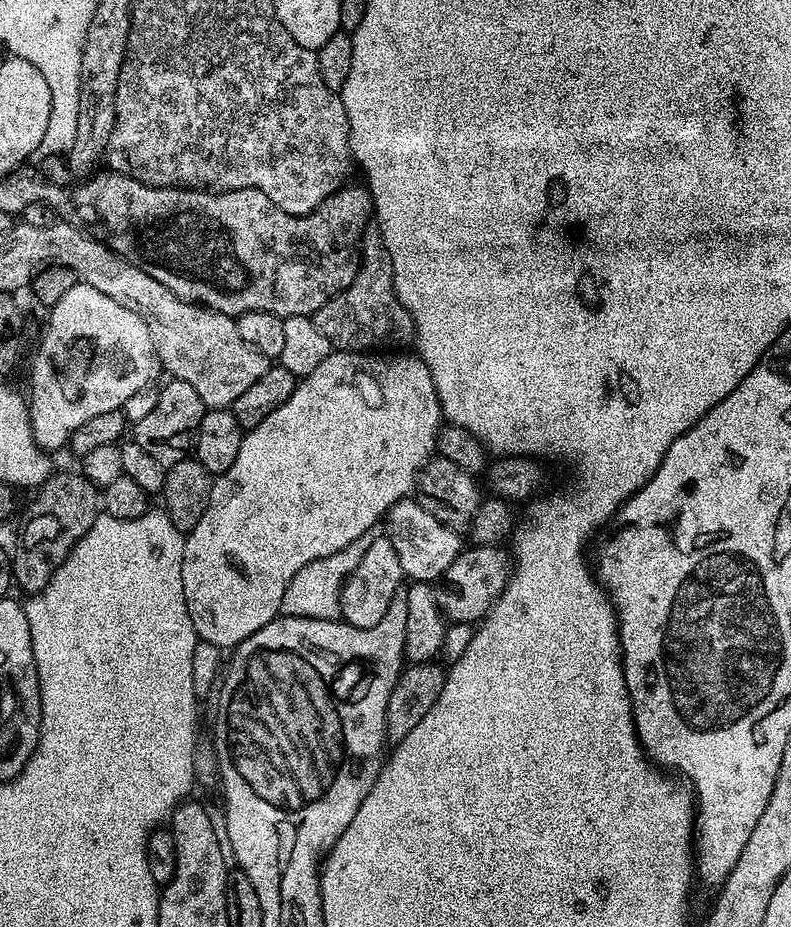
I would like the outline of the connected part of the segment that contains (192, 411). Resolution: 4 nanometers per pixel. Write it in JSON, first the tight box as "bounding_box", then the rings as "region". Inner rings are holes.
{"bounding_box":[134,378,206,466],"region":[[[175,378],[167,382],[169,384],[158,391],[154,410],[147,414],[146,418],[134,424],[136,430],[134,443],[142,446],[142,450],[146,450],[146,454],[153,456],[160,464],[171,466],[179,460],[189,459],[196,443],[198,426],[206,409],[198,390],[194,390],[190,382],[182,382]]]}

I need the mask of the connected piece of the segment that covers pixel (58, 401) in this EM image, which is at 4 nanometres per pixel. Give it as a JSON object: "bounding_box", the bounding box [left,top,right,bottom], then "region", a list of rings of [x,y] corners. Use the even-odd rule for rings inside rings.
{"bounding_box":[30,282,158,450],"region":[[[76,282],[76,285],[65,287],[62,298],[58,298],[58,302],[47,313],[48,329],[44,332],[44,337],[40,340],[40,349],[36,352],[36,357],[32,360],[32,400],[30,396],[30,415],[32,418],[32,433],[36,438],[36,444],[39,448],[45,450],[53,450],[52,448],[60,448],[69,443],[74,434],[74,430],[78,430],[78,426],[82,426],[82,422],[90,422],[90,418],[94,418],[94,414],[106,414],[107,412],[115,412],[123,409],[124,403],[128,398],[133,397],[136,391],[142,391],[153,383],[152,379],[156,376],[156,368],[158,372],[158,357],[156,347],[150,338],[150,330],[146,326],[146,322],[142,322],[142,318],[138,318],[138,314],[134,314],[134,310],[126,310],[126,306],[118,306],[118,302],[114,302],[114,298],[106,298],[106,294],[101,294],[98,290],[94,290],[94,286],[83,282]]]}

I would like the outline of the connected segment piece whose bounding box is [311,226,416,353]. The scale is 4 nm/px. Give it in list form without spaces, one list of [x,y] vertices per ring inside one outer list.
[[[369,226],[362,233],[362,255],[358,260],[356,277],[346,290],[342,290],[326,306],[311,316],[312,320],[326,334],[333,349],[342,352],[366,352],[373,350],[404,350],[416,338],[416,327],[407,307],[400,300],[400,293],[394,286],[390,253],[386,250],[381,229]]]

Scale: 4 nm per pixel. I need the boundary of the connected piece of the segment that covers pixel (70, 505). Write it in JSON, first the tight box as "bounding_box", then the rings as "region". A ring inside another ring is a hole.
{"bounding_box":[12,471,102,594],"region":[[[79,471],[60,472],[48,477],[39,485],[36,497],[28,508],[28,521],[20,532],[20,549],[15,549],[12,558],[12,575],[17,589],[21,588],[24,594],[40,592],[50,582],[50,578],[64,564],[64,559],[72,552],[72,548],[84,537],[87,532],[97,527],[96,515],[102,512],[102,492],[99,487],[84,477]]]}

